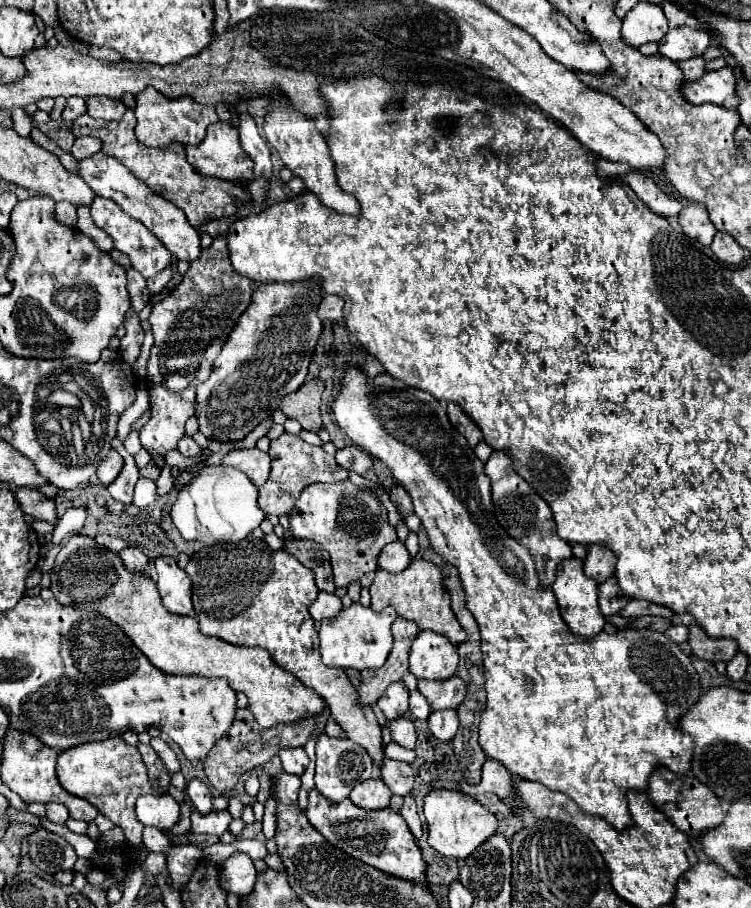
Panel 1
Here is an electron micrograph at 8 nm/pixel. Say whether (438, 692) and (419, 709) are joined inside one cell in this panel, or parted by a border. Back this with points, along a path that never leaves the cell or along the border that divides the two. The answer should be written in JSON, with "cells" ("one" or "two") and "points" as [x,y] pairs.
{"cells":"two","points":[[417,690],[419,691],[419,693],[421,693],[421,695],[423,695],[423,697],[425,697],[432,711]]}

